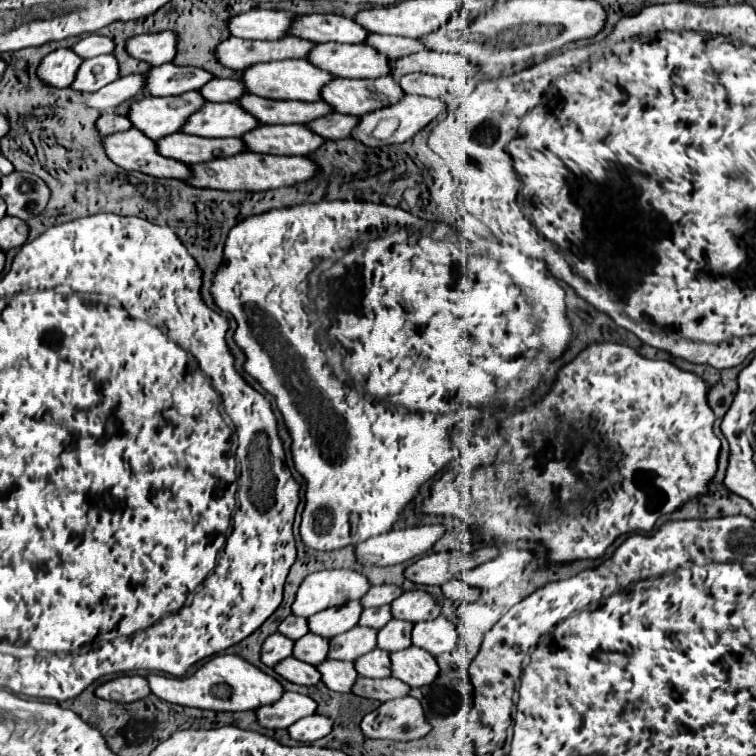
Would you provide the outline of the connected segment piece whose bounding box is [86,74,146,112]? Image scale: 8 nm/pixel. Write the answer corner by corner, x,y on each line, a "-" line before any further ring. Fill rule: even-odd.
128,74
100,88
98,92
90,94
86,104
96,110
108,112
108,110
114,110
118,104
140,96
144,90
146,90
146,74

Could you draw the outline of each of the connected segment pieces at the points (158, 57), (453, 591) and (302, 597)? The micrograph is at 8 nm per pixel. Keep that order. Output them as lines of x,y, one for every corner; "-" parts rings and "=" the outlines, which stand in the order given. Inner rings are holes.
164,30
158,34
140,34
126,42
126,50
130,52
130,56
144,60
152,66
172,62
172,58
176,58
176,46
178,38
172,30
=
460,578
446,582
442,586
442,592
444,592
444,596
448,596
452,600
462,600
462,602
474,602
474,600
478,600
484,594
482,588
470,588
=
348,568
322,570
304,578
298,588
292,612
296,616
310,618
332,606
344,606
350,600
360,600
370,590
370,582
364,574

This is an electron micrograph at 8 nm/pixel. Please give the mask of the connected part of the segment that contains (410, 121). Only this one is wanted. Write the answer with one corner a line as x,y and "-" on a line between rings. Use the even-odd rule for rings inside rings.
406,94
398,104
382,108
382,110
374,110
374,112
362,116
360,124
356,126
354,138
364,142
366,146
380,146
380,144
394,144
394,142
400,144
400,142
410,140
418,130
422,130
430,120
434,120
442,112
444,112
444,102
442,100
428,98
428,96
416,96
416,94

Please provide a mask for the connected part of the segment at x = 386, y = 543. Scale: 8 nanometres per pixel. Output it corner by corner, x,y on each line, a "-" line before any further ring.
444,524
390,530
356,544
356,558
362,564
392,566
426,554
450,528

